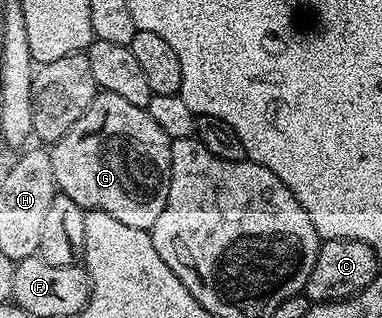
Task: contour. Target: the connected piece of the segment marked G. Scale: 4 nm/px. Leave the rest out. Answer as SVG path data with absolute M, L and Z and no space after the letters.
M96 93L89 112L50 147L56 187L84 211L109 212L129 228L150 231L169 196L171 139L157 128L153 116L121 96Z

